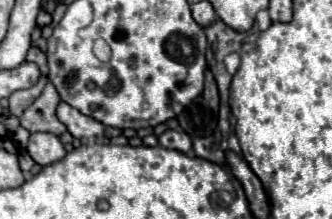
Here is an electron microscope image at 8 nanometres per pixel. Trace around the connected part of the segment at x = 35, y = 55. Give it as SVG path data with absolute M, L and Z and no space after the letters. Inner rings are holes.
M31 47L27 54L27 61L35 62L39 65L43 75L48 75L48 66L46 55L37 47Z

